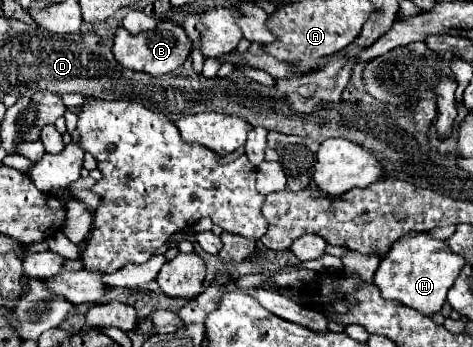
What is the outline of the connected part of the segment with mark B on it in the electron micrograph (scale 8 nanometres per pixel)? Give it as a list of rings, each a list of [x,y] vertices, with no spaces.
[[[159,21],[157,29],[137,33],[137,35],[119,27],[117,33],[115,33],[115,39],[113,39],[113,55],[117,57],[117,61],[121,65],[125,65],[127,69],[145,71],[153,77],[177,71],[185,63],[185,59],[189,55],[189,49],[191,49],[191,41],[185,35],[185,31],[179,25],[169,23],[169,21]]]

